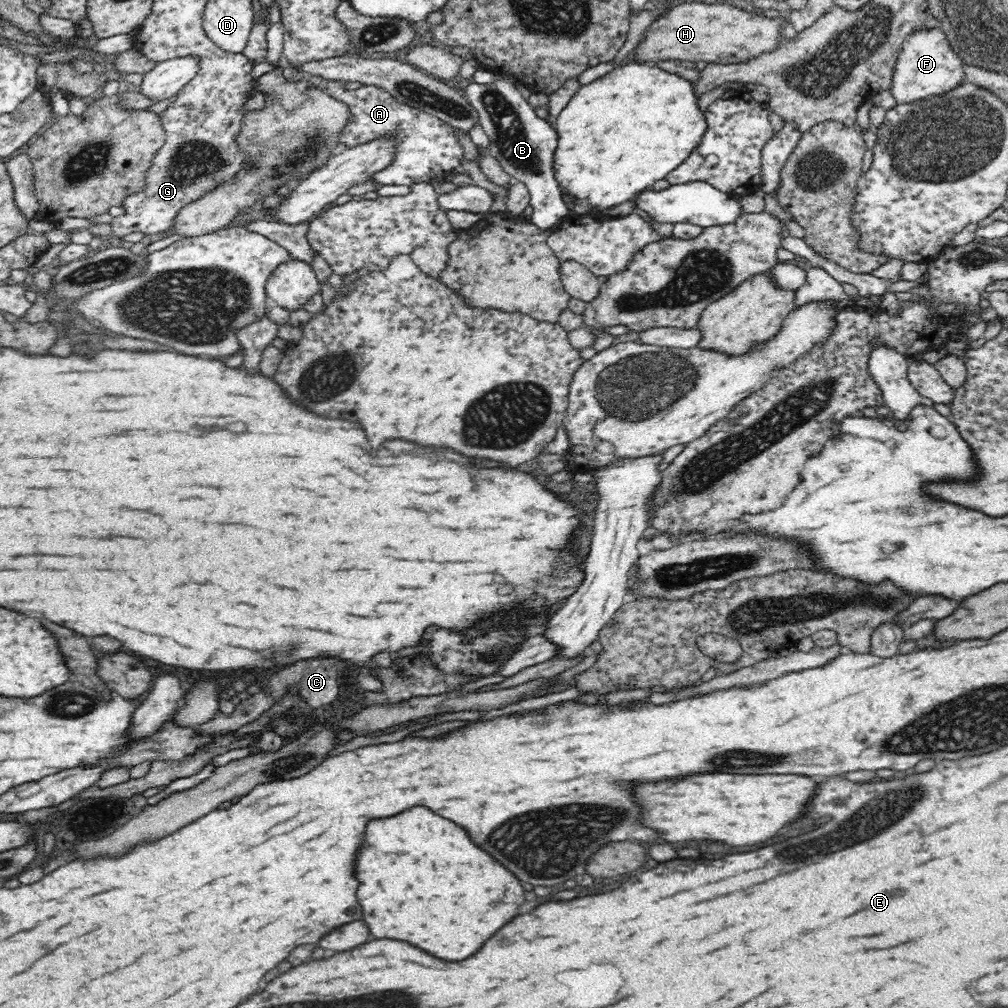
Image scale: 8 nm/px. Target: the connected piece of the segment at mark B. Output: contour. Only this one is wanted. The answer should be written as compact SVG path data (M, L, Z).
M506 74L500 82L492 84L476 84L471 80L464 88L465 97L478 111L479 124L488 135L488 152L514 182L521 182L529 190L533 210L530 222L540 228L551 229L570 214L569 208L560 199L560 183L554 175L558 133L548 120L538 117L534 107L516 89L515 81Z

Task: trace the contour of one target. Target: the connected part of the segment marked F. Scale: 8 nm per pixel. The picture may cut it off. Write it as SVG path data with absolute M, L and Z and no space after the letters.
M920 27L905 36L902 43L893 77L891 78L890 92L897 103L914 103L918 99L936 96L954 89L964 80L962 71L962 57L950 46L950 41L942 27Z

